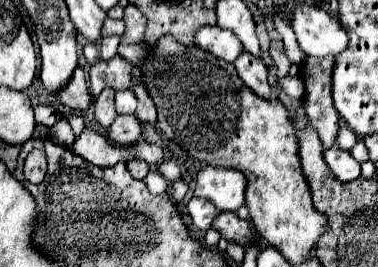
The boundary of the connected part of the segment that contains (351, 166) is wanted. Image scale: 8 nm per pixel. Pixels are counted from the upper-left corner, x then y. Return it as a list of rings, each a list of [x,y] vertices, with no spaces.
[[[331,147],[331,149],[325,149],[325,151],[323,151],[323,159],[325,159],[325,163],[329,165],[329,169],[333,171],[333,175],[335,175],[341,183],[353,181],[353,179],[357,179],[357,177],[361,175],[361,165],[351,157],[349,151]]]

